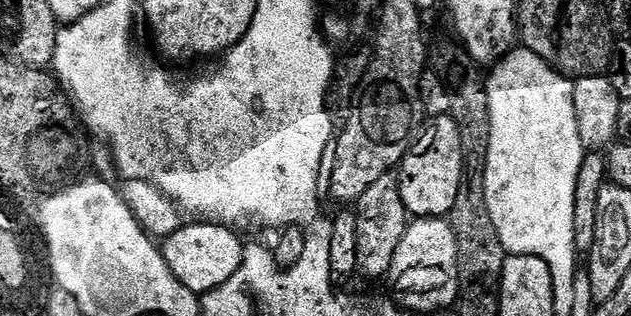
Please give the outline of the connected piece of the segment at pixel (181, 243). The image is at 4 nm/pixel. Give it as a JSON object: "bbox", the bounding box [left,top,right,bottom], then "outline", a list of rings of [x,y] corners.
{"bbox":[162,221,242,297],"outline":[[[192,221],[194,223],[181,225],[172,235],[165,238],[162,243],[162,254],[164,264],[168,267],[174,278],[180,282],[186,289],[190,289],[197,297],[203,296],[205,292],[212,291],[222,285],[232,274],[235,273],[240,265],[242,256],[242,244],[236,240],[237,232],[229,229],[227,226],[221,226],[219,223]]]}

